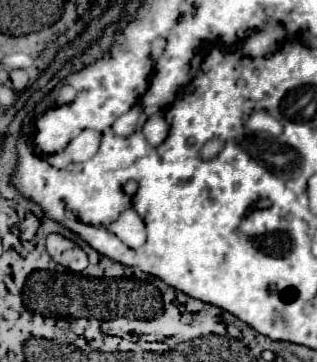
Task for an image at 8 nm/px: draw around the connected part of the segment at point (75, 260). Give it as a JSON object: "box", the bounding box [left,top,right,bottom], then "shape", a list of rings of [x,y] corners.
{"box":[46,234,88,272],"shape":[[[48,234],[46,250],[58,264],[70,268],[72,272],[82,272],[88,266],[86,252],[62,234]]]}

